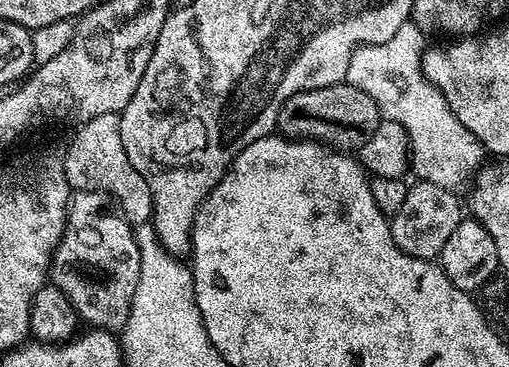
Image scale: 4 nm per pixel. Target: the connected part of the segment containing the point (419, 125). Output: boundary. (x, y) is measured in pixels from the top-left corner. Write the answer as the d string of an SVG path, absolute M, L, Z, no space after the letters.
M406 22L402 28L395 30L393 37L387 38L387 42L364 44L362 48L357 48L351 54L351 62L347 66L344 83L366 92L371 99L377 101L384 119L398 123L406 131L406 138L409 140L411 172L412 174L414 172L417 180L435 182L444 188L456 189L457 184L463 183L469 175L472 177L486 163L484 160L487 159L487 153L479 142L479 138L475 138L471 130L461 125L457 115L450 110L449 103L443 98L441 91L425 79L425 73L421 71L421 53L426 43L424 40L427 40L426 33L422 32L416 24Z

